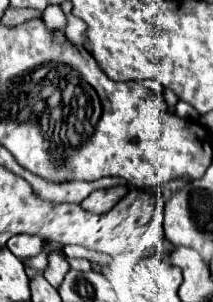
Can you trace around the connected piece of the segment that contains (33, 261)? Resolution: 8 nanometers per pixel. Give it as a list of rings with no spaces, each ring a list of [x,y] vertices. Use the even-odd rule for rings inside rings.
[[[45,244],[45,246],[43,246],[43,252],[41,252],[39,256],[25,258],[25,260],[23,260],[25,268],[33,268],[33,270],[43,272],[43,270],[45,270],[45,266],[47,266],[47,254],[49,254],[49,248],[51,248],[51,244]]]

